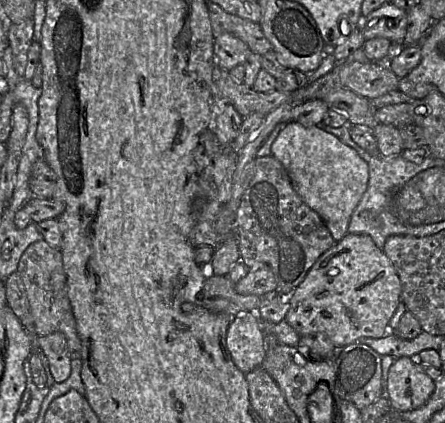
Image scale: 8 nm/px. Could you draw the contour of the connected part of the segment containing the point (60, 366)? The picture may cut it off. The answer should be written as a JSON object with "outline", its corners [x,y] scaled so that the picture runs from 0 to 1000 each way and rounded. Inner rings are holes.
{"outline":[[[124,785],[106,794],[74,797],[74,825],[76,816],[106,844],[121,901],[146,901],[160,882],[160,846],[146,792]]]}

